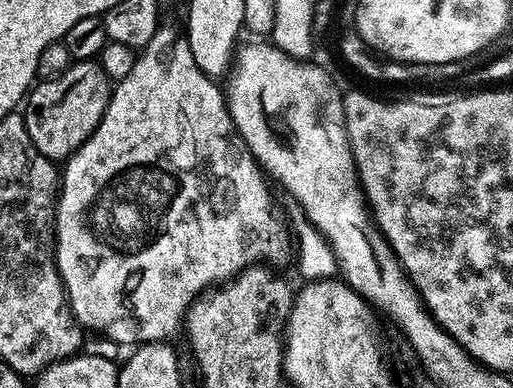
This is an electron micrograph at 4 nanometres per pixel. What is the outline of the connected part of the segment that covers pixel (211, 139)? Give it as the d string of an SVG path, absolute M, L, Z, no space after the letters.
M163 23L158 27L156 32L152 34L152 38L144 47L137 53L132 71L128 73L128 78L117 81L113 85L110 101L104 110L104 118L96 126L96 130L91 136L75 150L73 156L65 161L64 167L60 172L60 191L58 194L58 206L56 209L56 259L58 261L58 272L62 276L62 285L66 288L66 298L70 301L70 309L73 310L75 318L78 319L79 324L83 329L94 332L103 332L110 340L115 340L118 344L132 344L131 346L139 346L145 344L147 341L169 341L169 336L179 335L180 329L183 327L186 314L190 311L190 305L195 300L199 299L207 290L213 289L215 286L221 286L234 279L239 273L246 271L251 266L272 264L282 264L286 259L291 259L292 256L292 228L289 224L286 225L286 216L278 209L278 204L274 201L274 196L270 193L271 185L268 183L267 177L264 175L261 168L258 166L258 161L255 160L254 155L246 149L246 143L242 141L242 137L237 135L234 131L234 123L230 117L230 111L226 108L226 98L221 87L218 88L211 77L205 76L200 70L200 66L196 66L196 58L192 58L192 50L190 43L186 37L185 31L181 27L173 28L172 25Z

